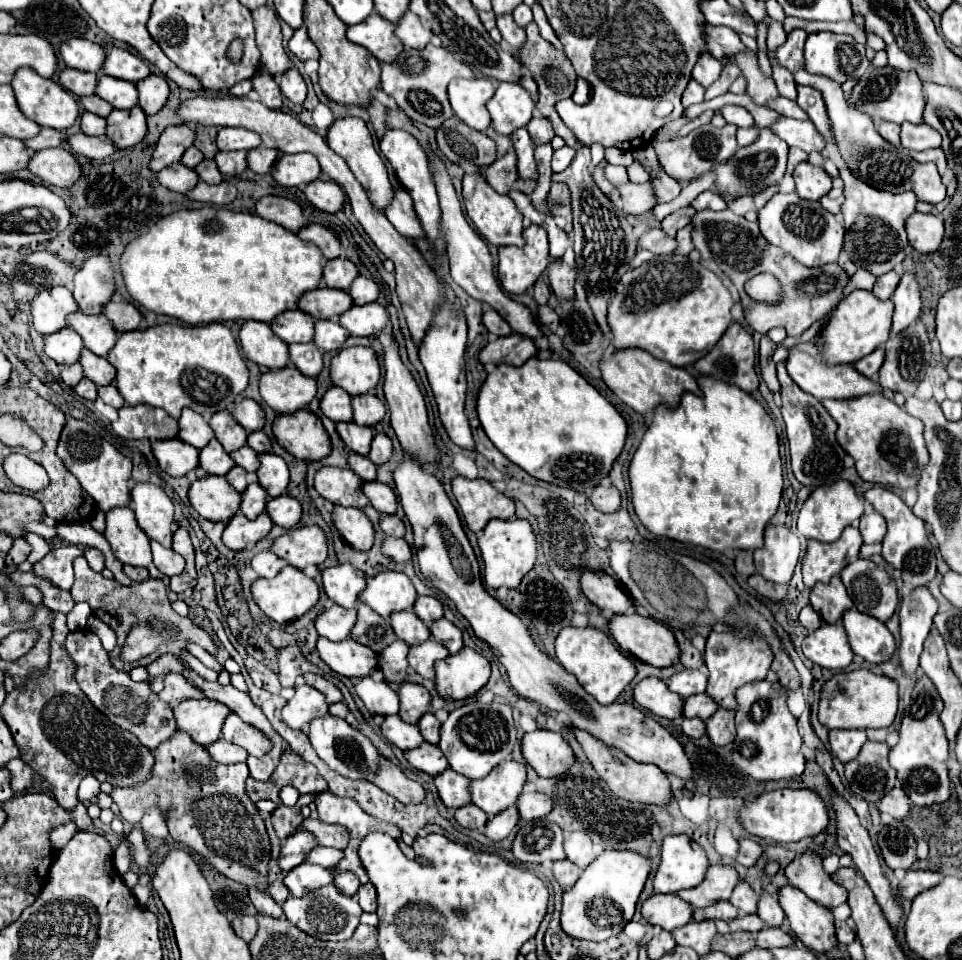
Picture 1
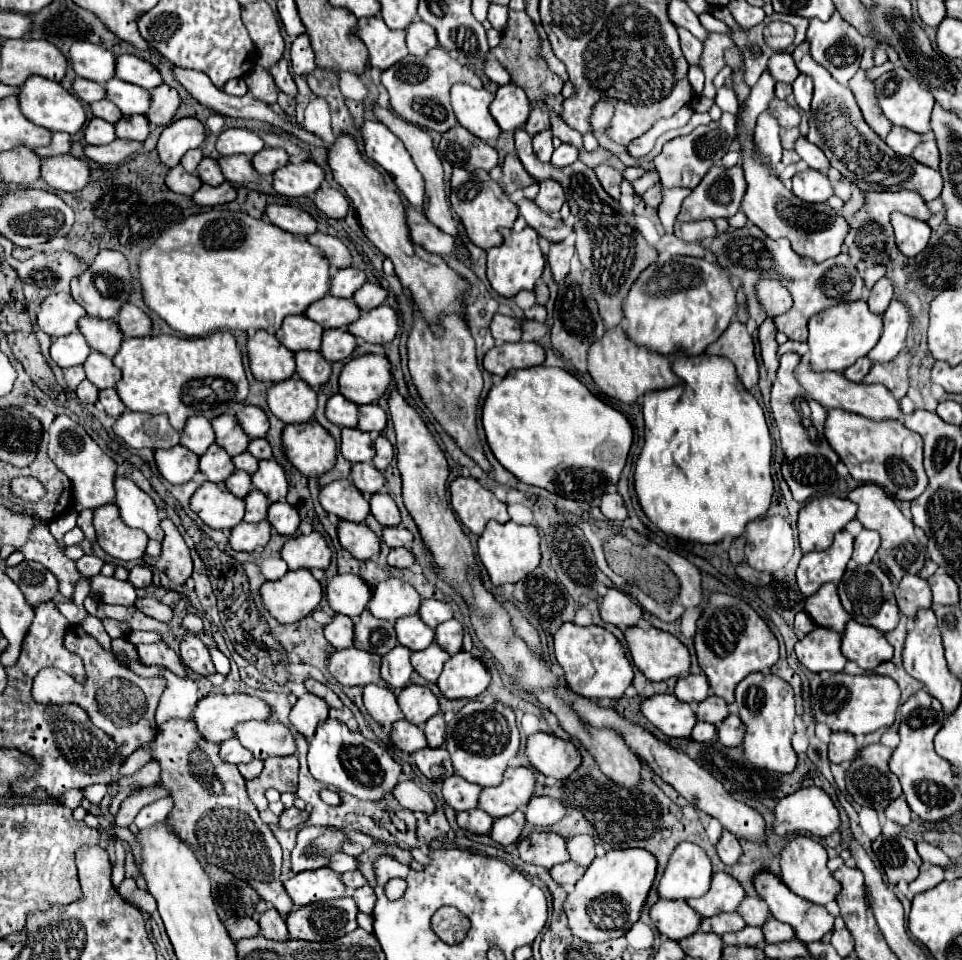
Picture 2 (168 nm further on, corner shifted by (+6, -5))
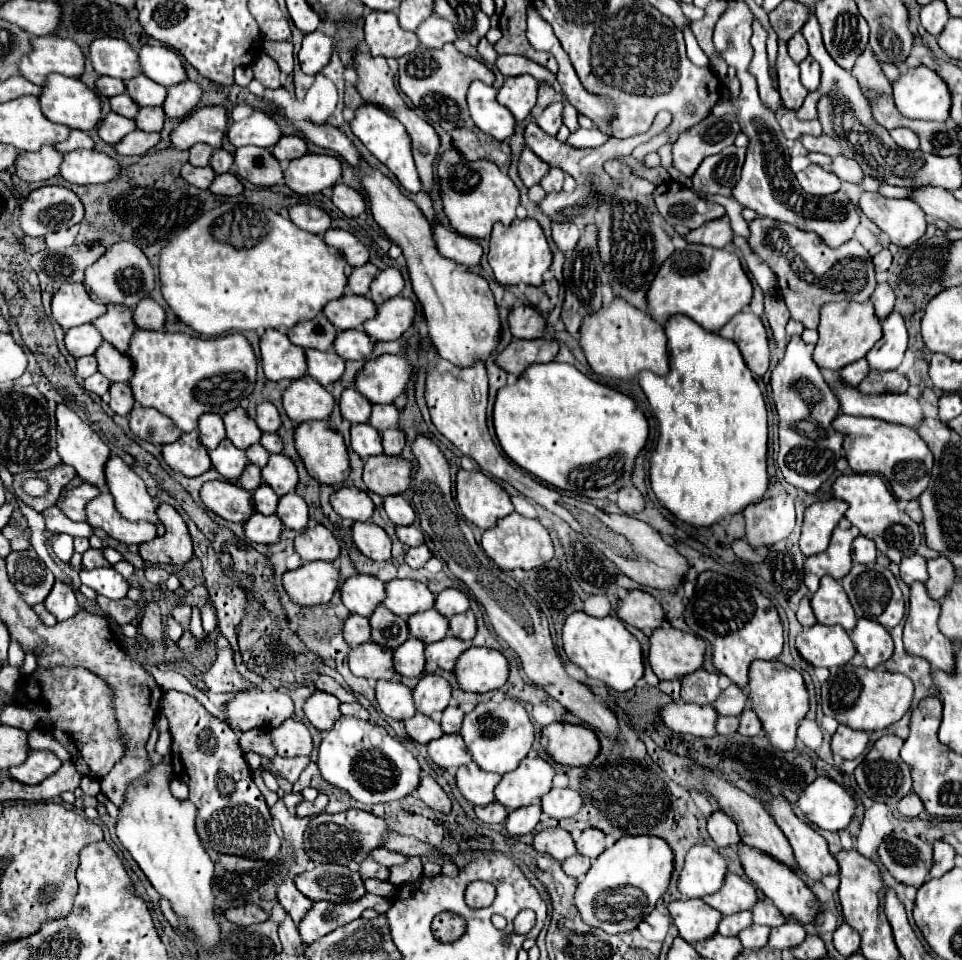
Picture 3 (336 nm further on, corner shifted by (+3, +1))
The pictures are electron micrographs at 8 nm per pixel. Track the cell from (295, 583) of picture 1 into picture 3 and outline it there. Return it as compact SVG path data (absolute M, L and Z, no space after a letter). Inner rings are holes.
M329 561L305 563L283 575L283 587L297 605L329 603L339 585L339 569Z

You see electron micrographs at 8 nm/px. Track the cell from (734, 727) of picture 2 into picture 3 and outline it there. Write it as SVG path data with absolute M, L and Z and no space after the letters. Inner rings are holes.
M745 709L745 713L741 713L739 719L741 719L741 725L739 725L741 735L753 737L753 735L759 735L763 731L761 721L759 721L759 717L757 717L757 713L753 709Z

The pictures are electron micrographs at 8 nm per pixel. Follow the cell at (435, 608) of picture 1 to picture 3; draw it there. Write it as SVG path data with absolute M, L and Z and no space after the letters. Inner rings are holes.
M445 589L445 591L441 591L437 595L435 609L445 617L453 617L457 613L465 613L469 609L469 597L459 589Z

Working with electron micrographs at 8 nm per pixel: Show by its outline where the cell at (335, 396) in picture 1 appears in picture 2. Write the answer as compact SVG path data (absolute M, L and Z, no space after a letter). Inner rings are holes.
M340 393L332 395L326 403L326 417L338 427L356 427L358 423L358 405L344 399Z

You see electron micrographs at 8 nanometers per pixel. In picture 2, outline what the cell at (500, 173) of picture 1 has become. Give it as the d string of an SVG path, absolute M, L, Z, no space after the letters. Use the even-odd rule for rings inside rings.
M514 151L508 153L504 159L504 165L502 165L502 189L510 195L516 189L524 189L532 183L534 183L534 179L530 179L530 175L524 171L518 155Z

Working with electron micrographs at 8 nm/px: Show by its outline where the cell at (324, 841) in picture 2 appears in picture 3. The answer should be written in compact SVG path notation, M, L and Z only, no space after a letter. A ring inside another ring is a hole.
M349 809L349 811L343 811L343 813L335 813L335 815L321 813L321 815L311 819L311 823L309 823L307 831L305 831L305 851L315 863L337 863L337 865L349 865L351 861L361 863L373 849L383 847L383 837L387 833L389 833L387 823L381 817L377 817L373 813L367 813L367 811Z

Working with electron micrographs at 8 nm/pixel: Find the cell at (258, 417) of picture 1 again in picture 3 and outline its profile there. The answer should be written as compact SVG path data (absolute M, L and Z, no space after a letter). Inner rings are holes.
M273 403L257 405L255 421L257 421L259 429L265 431L265 433L275 433L281 427L281 417L279 417L279 411L277 411L277 407Z

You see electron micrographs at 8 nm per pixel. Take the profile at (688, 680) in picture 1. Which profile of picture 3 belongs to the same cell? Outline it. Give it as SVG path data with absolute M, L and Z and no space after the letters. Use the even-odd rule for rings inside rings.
M697 669L689 673L681 683L681 699L685 703L697 703L697 705L711 705L719 695L719 677L717 673L707 673L705 669Z

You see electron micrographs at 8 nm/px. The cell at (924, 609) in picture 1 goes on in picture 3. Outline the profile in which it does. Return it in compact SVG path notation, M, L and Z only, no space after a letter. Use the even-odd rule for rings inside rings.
M913 555L913 557L905 557L901 561L901 579L911 585L913 581L921 581L925 583L929 579L927 575L927 561L921 555Z

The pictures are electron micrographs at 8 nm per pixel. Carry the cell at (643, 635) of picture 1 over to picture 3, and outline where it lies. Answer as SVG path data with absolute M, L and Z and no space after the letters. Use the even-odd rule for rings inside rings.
M659 627L649 641L649 663L659 679L683 679L703 665L707 645L701 637L673 627Z

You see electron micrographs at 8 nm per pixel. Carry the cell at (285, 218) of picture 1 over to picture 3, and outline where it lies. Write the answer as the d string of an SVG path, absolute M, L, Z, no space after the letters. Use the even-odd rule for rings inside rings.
M293 205L289 207L289 219L303 231L323 235L331 227L331 217L315 205Z

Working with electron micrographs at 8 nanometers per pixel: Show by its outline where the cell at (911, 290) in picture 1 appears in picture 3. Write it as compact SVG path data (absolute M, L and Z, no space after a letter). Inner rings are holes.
M893 311L883 321L883 337L867 353L869 367L875 371L893 371L901 365L905 349L907 349L905 321L897 311Z

